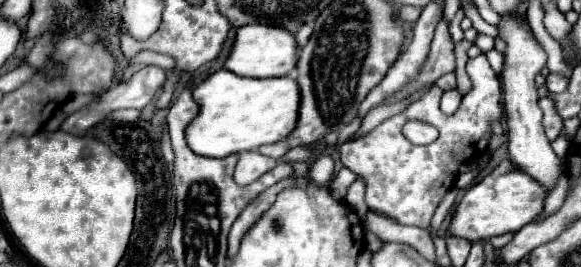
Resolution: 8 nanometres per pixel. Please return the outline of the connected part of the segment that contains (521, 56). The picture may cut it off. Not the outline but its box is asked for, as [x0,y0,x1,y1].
[499,16,561,194]

